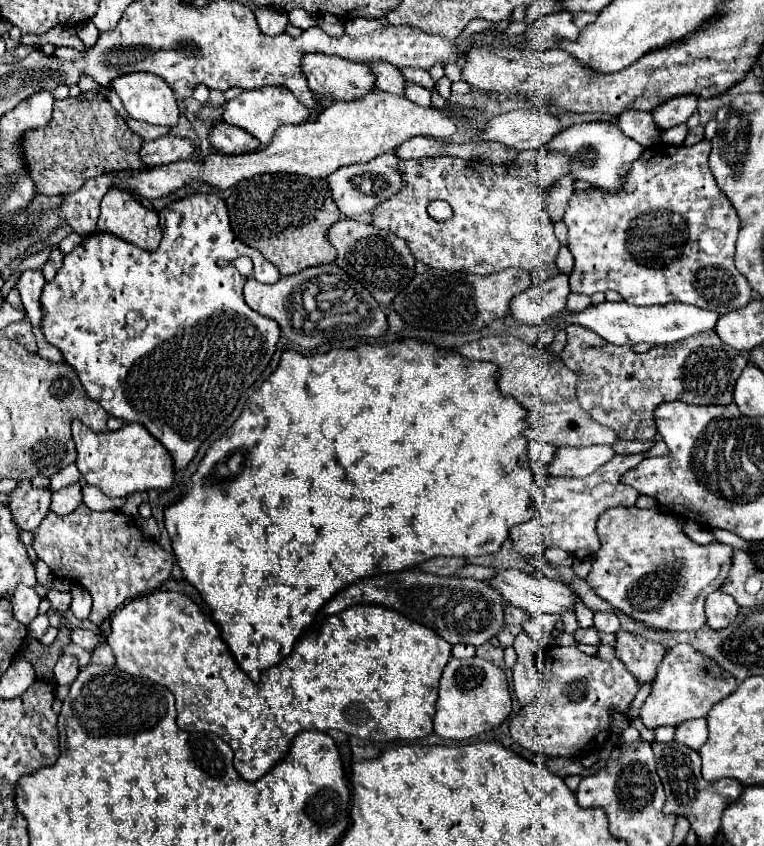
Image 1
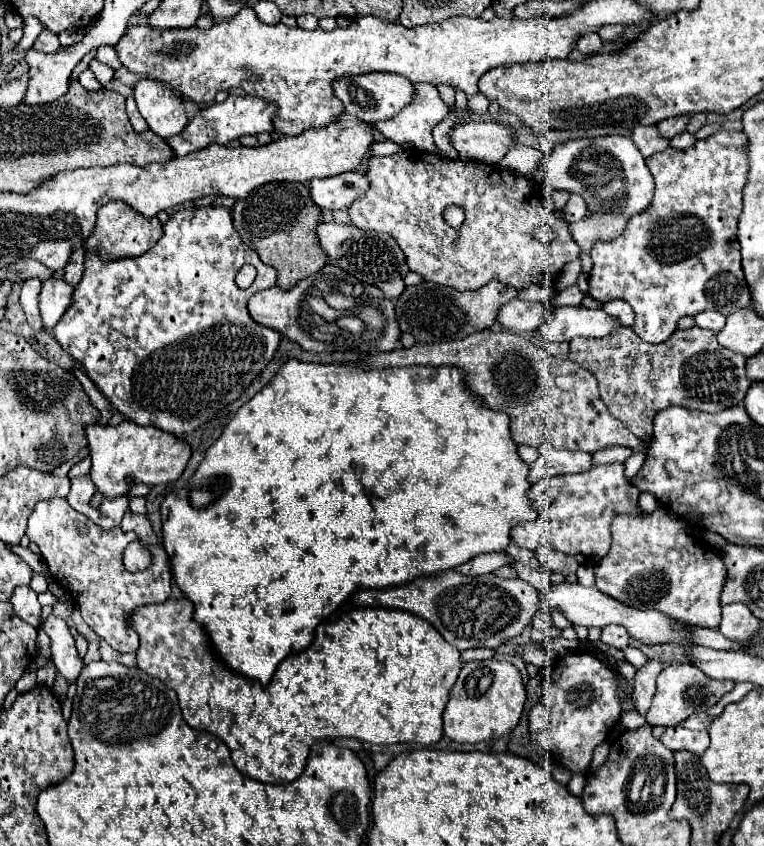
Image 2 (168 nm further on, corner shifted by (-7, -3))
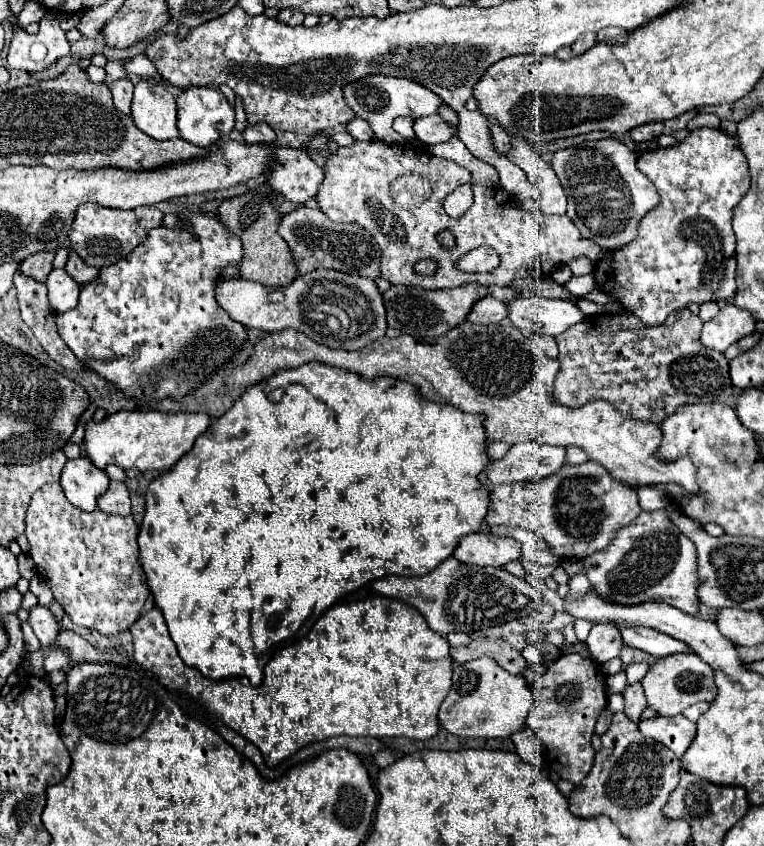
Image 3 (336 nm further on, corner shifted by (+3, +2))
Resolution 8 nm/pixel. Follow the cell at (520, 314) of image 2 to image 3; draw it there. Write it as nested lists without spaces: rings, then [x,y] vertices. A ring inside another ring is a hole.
[[[485,295],[471,307],[467,319],[477,325],[491,325],[491,323],[501,323],[507,315],[509,315],[509,311],[503,301],[491,297],[491,295]]]

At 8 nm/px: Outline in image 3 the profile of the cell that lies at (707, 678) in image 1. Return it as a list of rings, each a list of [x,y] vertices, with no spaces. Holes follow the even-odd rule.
[[[673,653],[669,657],[657,659],[649,667],[641,685],[645,689],[647,705],[651,705],[663,717],[679,715],[689,705],[699,703],[699,701],[713,701],[717,695],[717,685],[713,681],[713,669],[695,653]]]

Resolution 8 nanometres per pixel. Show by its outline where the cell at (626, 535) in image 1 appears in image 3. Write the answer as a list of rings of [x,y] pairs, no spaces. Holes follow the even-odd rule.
[[[665,509],[641,511],[639,517],[617,531],[609,547],[585,557],[585,573],[593,591],[619,605],[661,601],[689,615],[699,611],[695,545],[669,519]]]

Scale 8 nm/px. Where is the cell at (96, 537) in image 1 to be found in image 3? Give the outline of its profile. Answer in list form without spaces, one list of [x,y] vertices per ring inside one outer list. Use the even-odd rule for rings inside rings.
[[[49,483],[35,491],[25,517],[29,555],[35,563],[37,573],[47,581],[53,599],[63,607],[63,611],[75,625],[95,629],[103,635],[115,635],[129,629],[149,597],[145,575],[137,561],[137,533],[139,529],[133,517],[117,517],[99,509],[95,509],[93,513],[85,513],[75,505],[69,505],[59,483]]]

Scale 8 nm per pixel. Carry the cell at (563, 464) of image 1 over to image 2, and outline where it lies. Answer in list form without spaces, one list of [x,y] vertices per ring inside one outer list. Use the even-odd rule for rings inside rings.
[[[541,446],[539,458],[531,464],[527,480],[531,484],[539,482],[541,478],[553,478],[559,474],[577,474],[589,470],[593,466],[593,454],[579,452],[579,450],[555,450]]]

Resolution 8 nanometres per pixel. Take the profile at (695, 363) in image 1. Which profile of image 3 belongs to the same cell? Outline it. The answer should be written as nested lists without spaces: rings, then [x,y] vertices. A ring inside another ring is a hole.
[[[687,307],[677,309],[677,313],[669,313],[667,321],[663,321],[659,327],[641,325],[641,321],[633,317],[633,313],[591,315],[581,321],[581,325],[573,325],[573,329],[567,329],[565,333],[555,337],[559,345],[557,359],[561,363],[561,371],[557,373],[553,387],[555,399],[567,407],[581,407],[601,397],[605,401],[611,401],[623,415],[653,423],[663,423],[663,419],[673,415],[675,409],[685,403],[727,403],[733,393],[733,385],[729,379],[729,361],[723,353],[703,347],[699,339],[701,327],[703,321]]]

